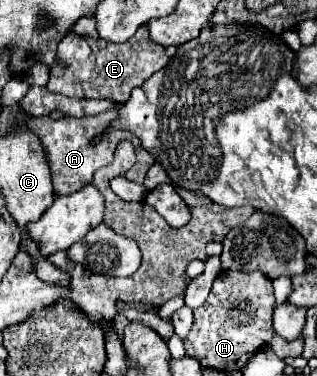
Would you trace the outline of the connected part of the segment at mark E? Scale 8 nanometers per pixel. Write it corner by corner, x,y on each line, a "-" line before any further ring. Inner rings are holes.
140,26
136,34
124,44
112,44
102,38
78,36
76,32
68,32
58,44
60,62
50,70
48,90
58,92
70,98
100,98
112,102
126,102
130,98
130,90
150,78
154,72
162,70
168,64
168,56
164,46
156,44
148,36
148,26

